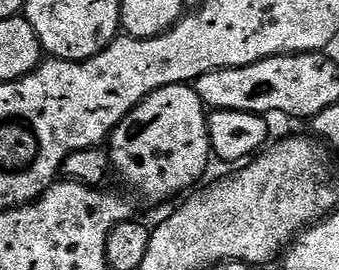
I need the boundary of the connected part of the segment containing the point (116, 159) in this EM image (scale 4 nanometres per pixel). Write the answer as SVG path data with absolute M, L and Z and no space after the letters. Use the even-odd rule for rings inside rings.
M192 84L155 90L113 128L107 142L112 172L149 201L165 201L184 189L192 190L211 160L208 123L205 104Z

